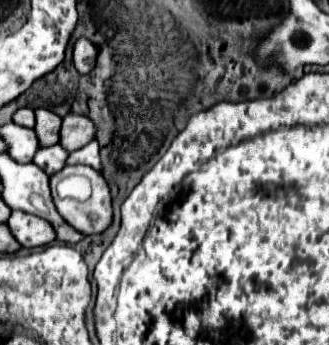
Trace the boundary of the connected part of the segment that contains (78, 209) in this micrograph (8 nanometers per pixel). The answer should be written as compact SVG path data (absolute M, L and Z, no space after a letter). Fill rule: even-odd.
M64 166L60 172L50 176L50 188L54 196L54 204L58 214L78 232L82 234L100 234L104 232L110 222L112 222L112 198L110 198L110 188L102 174L94 168L88 166ZM70 174L82 174L90 178L92 182L92 194L86 202L72 202L72 200L62 200L56 194L56 184Z

